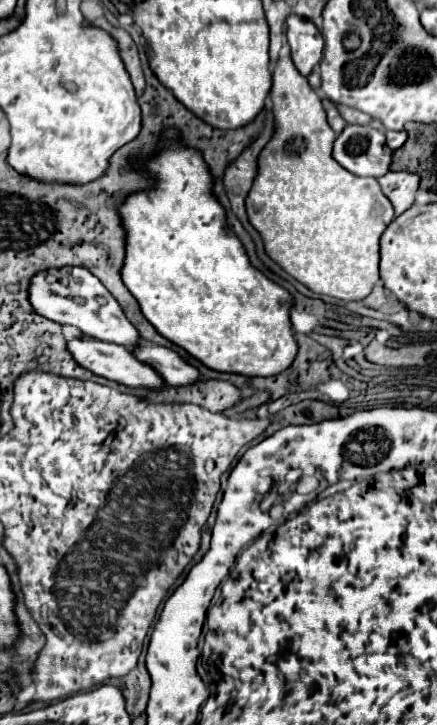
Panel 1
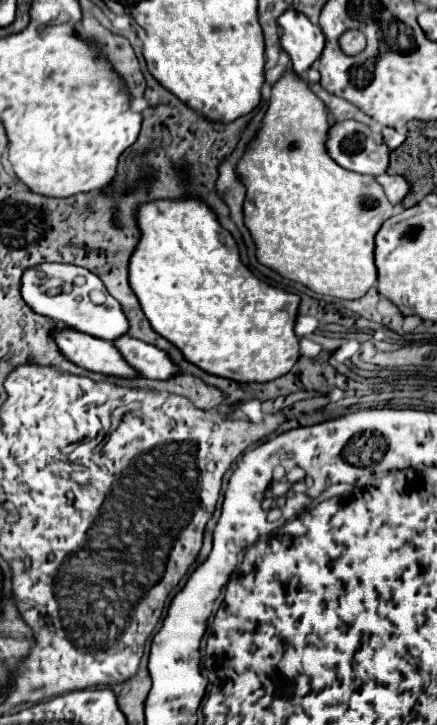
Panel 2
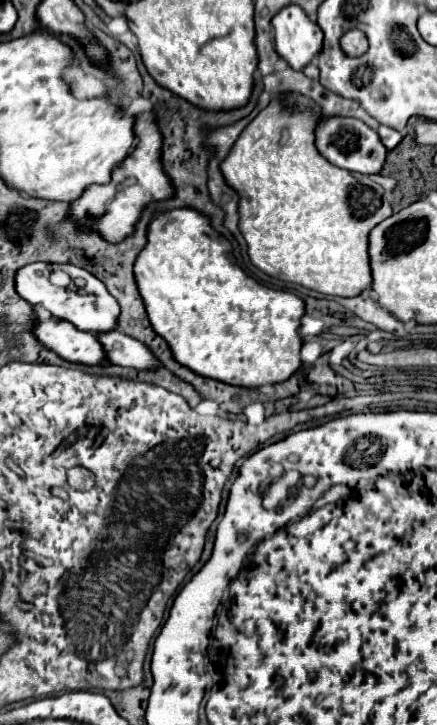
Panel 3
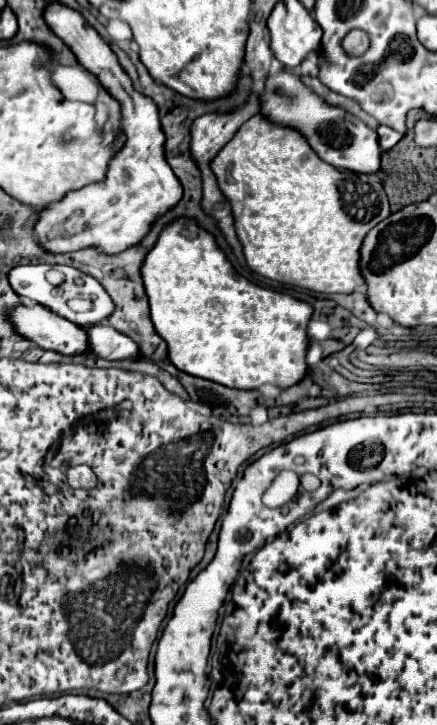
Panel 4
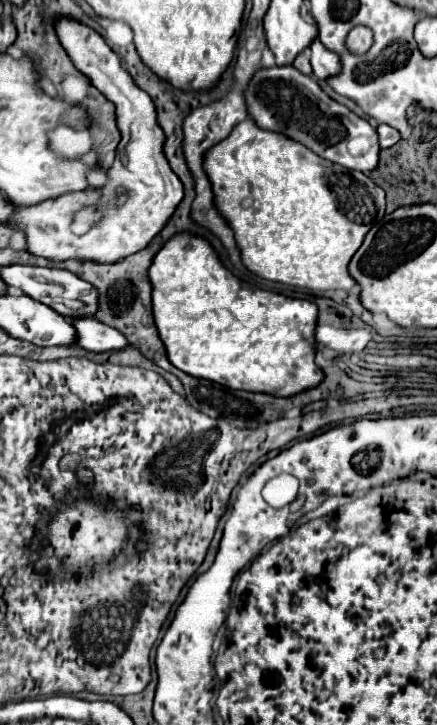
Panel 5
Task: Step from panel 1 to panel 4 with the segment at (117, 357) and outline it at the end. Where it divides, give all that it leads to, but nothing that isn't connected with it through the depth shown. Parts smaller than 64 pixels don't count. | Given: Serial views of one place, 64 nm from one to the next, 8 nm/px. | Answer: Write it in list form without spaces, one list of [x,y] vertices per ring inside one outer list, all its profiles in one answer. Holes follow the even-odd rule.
[[[22,304],[10,312],[10,320],[24,338],[44,350],[54,350],[62,356],[90,354],[86,330],[42,306]]]

